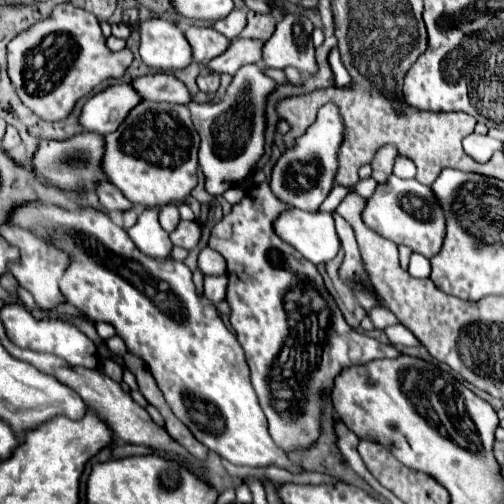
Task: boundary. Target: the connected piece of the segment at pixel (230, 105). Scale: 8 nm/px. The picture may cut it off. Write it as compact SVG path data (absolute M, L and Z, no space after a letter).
M248 64L234 76L226 94L216 102L190 102L192 120L200 134L200 168L204 172L204 188L210 196L220 196L228 188L238 186L256 168L256 162L264 154L266 140L266 100L276 90L276 82L262 72L262 66Z

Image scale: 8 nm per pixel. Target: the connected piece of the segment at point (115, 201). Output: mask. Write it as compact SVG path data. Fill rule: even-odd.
M98 184L96 192L98 192L102 206L108 208L108 210L122 210L124 212L124 210L134 208L134 204L112 184Z

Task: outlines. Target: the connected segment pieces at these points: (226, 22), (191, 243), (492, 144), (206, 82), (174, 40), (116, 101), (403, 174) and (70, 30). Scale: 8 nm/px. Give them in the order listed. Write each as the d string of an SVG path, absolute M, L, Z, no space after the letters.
M236 8L236 10L232 10L224 20L216 20L214 28L216 28L220 34L224 34L228 40L234 40L234 38L242 32L244 24L246 24L246 10Z
M180 222L178 228L170 234L170 240L174 246L182 246L186 250L194 248L200 240L200 226L196 222Z
M470 134L462 142L463 149L468 156L472 156L476 162L488 162L492 154L502 146L498 140L490 136L480 136L480 134Z
M200 74L198 76L198 88L202 90L202 92L210 92L210 94L214 94L216 90L218 90L218 86L220 86L220 76L218 74Z
M164 18L140 22L140 56L146 66L160 72L182 70L192 62L186 36L176 24Z
M114 84L88 98L82 108L80 124L84 130L110 134L114 132L128 112L142 100L132 84Z
M398 158L398 160L396 160L396 164L394 164L394 174L396 174L396 176L400 176L402 180L414 178L414 176L416 176L416 166L414 166L410 160Z
M58 4L46 20L20 32L8 44L8 76L16 94L42 120L68 118L82 96L90 94L104 78L122 78L132 64L128 48L112 52L104 42L96 16L72 4Z

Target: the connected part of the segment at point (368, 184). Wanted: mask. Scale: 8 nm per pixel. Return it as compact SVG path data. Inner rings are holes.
M372 178L360 180L360 182L354 186L354 192L358 192L358 194L364 196L364 198L370 198L370 196L374 194L374 190L376 190L376 182L374 182Z

